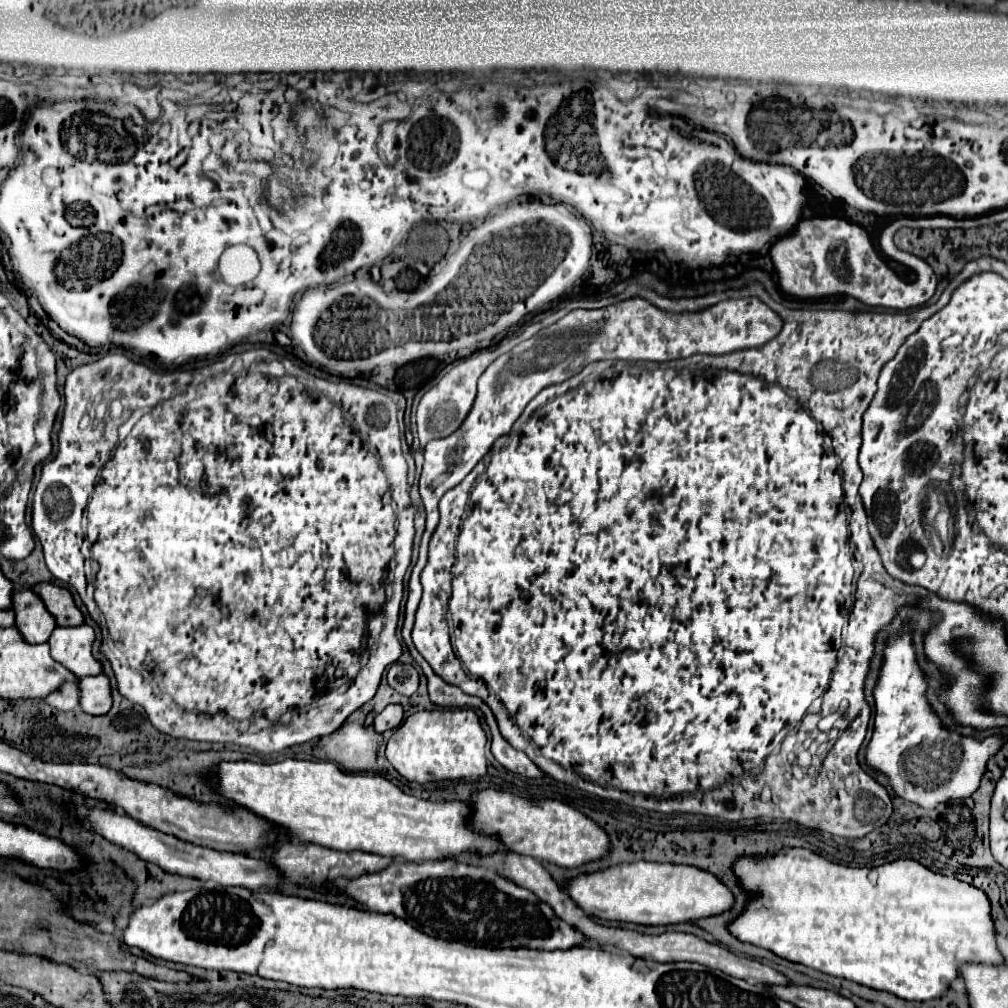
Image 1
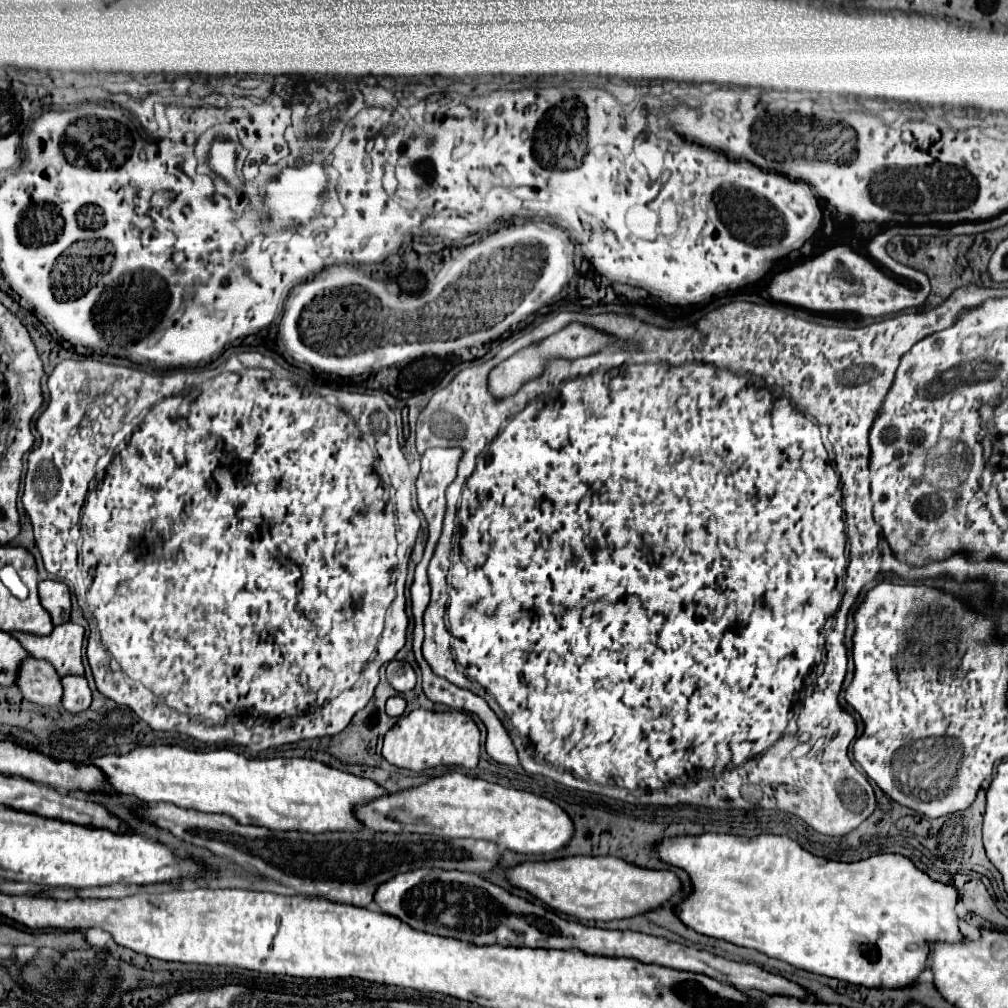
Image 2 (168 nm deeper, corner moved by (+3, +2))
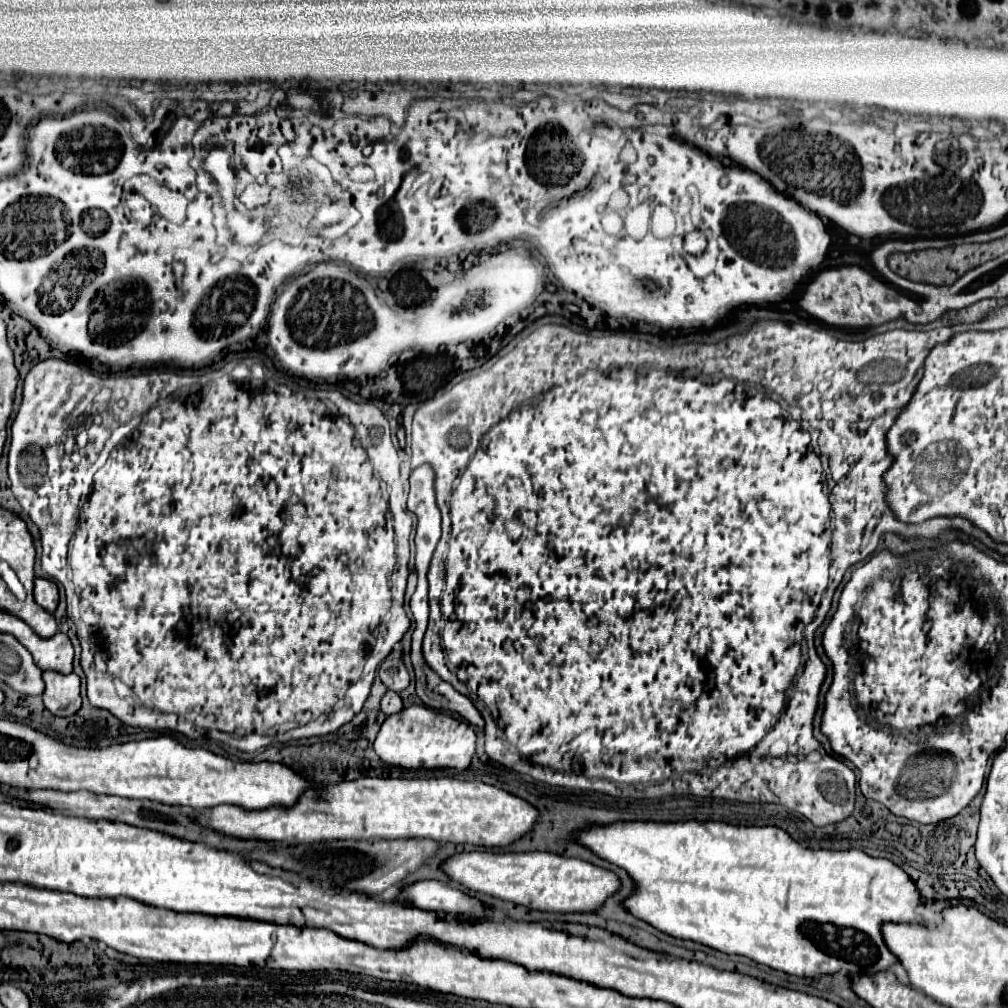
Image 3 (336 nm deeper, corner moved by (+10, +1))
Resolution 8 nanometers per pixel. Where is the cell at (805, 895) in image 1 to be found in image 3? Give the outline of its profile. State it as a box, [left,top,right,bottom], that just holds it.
[578,822,928,978]

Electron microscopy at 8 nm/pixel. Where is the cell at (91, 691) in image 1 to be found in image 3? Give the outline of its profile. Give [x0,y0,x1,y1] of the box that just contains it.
[44,672,80,716]

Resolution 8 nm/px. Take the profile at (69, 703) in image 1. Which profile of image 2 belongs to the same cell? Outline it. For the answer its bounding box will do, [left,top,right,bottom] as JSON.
[17,657,63,705]

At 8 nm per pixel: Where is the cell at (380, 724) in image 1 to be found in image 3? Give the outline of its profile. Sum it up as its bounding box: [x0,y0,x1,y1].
[380,690,402,716]

